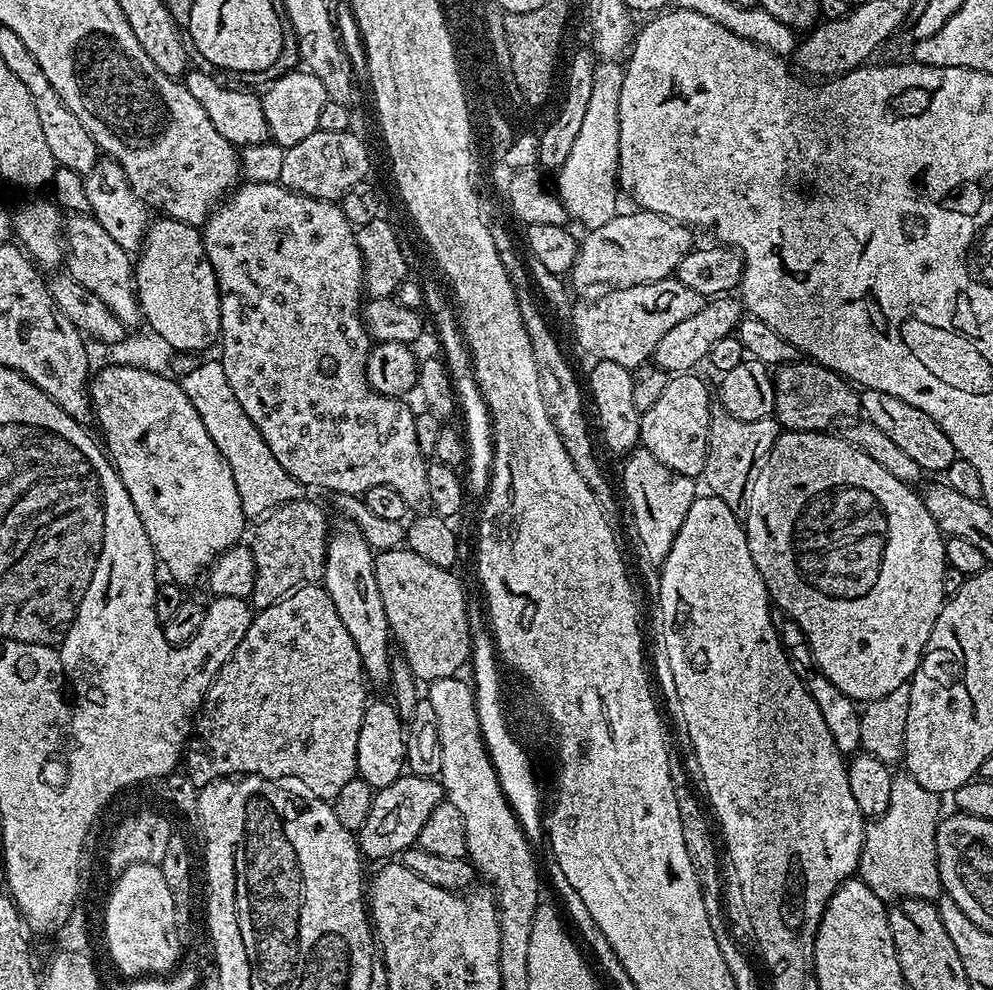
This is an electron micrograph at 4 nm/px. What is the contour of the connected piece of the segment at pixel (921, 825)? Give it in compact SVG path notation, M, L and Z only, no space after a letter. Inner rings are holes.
M907 774L893 775L890 782L890 806L882 815L875 817L864 829L864 841L860 851L859 879L864 881L878 898L885 902L895 902L901 898L916 898L920 892L920 872L936 872L936 826L941 819L941 797L937 793L926 790L926 786L918 786L913 776Z

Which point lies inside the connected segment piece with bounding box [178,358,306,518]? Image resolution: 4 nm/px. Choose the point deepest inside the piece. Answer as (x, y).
(262, 485)

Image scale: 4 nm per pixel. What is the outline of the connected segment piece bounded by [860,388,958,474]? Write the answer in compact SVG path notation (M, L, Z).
M865 388L860 392L860 406L866 419L878 426L878 430L889 436L900 449L906 450L906 454L910 454L910 458L914 458L914 462L918 462L925 473L947 473L948 467L958 459L950 438L946 438L938 422L934 422L930 414L922 414L918 406L910 406L910 402L902 402L902 398L894 394L882 394L882 390L873 388Z

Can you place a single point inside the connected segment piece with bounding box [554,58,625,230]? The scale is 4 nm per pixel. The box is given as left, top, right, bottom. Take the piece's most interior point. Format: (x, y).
(587, 182)

